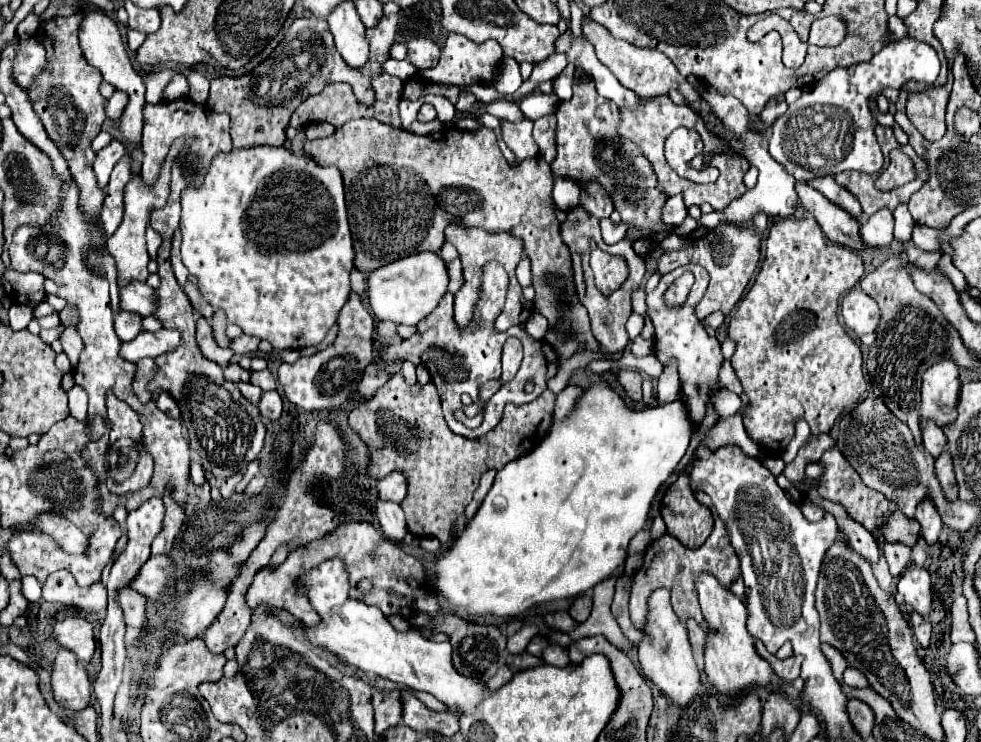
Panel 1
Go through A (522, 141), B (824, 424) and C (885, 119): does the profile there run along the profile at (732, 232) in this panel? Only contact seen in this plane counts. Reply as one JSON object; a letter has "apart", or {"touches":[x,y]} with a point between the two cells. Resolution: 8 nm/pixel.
{"A":"apart","B":{"touches":[738,301]},"C":"apart"}

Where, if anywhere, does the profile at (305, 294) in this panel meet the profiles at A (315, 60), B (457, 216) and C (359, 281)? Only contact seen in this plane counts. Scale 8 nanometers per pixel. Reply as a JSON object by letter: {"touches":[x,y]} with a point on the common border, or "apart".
{"A":{"touches":[257,145]},"B":{"touches":[344,200]},"C":{"touches":[349,280]}}

